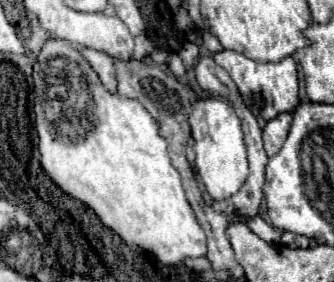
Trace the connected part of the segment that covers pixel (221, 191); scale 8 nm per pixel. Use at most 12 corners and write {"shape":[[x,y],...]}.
{"shape":[[220,96],[192,104],[198,174],[216,202],[248,178],[240,118]]}

